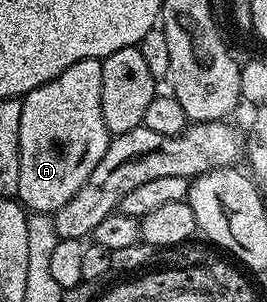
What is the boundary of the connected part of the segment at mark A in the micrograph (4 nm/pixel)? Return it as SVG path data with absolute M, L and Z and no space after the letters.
M99 58L80 59L76 63L72 63L72 67L68 67L60 75L56 75L56 79L36 87L33 91L26 94L25 97L21 98L20 139L18 140L18 192L16 197L30 213L53 215L57 209L64 207L64 203L68 203L68 199L72 199L72 195L76 195L76 191L80 191L80 187L84 187L88 175L92 175L92 171L96 171L96 163L100 163L100 159L104 159L104 151L108 151L112 135L108 131L108 127L104 127L104 111L100 111L101 78L102 62Z

